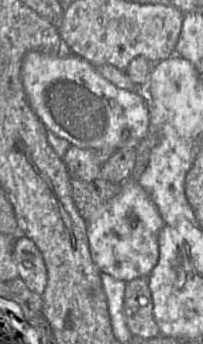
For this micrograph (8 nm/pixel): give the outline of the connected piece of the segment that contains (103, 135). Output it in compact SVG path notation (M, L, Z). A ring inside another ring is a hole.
M28 52L22 61L21 78L28 102L46 129L67 140L71 145L117 151L123 148L136 148L148 134L147 95L117 87L100 75L94 65L71 52L60 55Z

